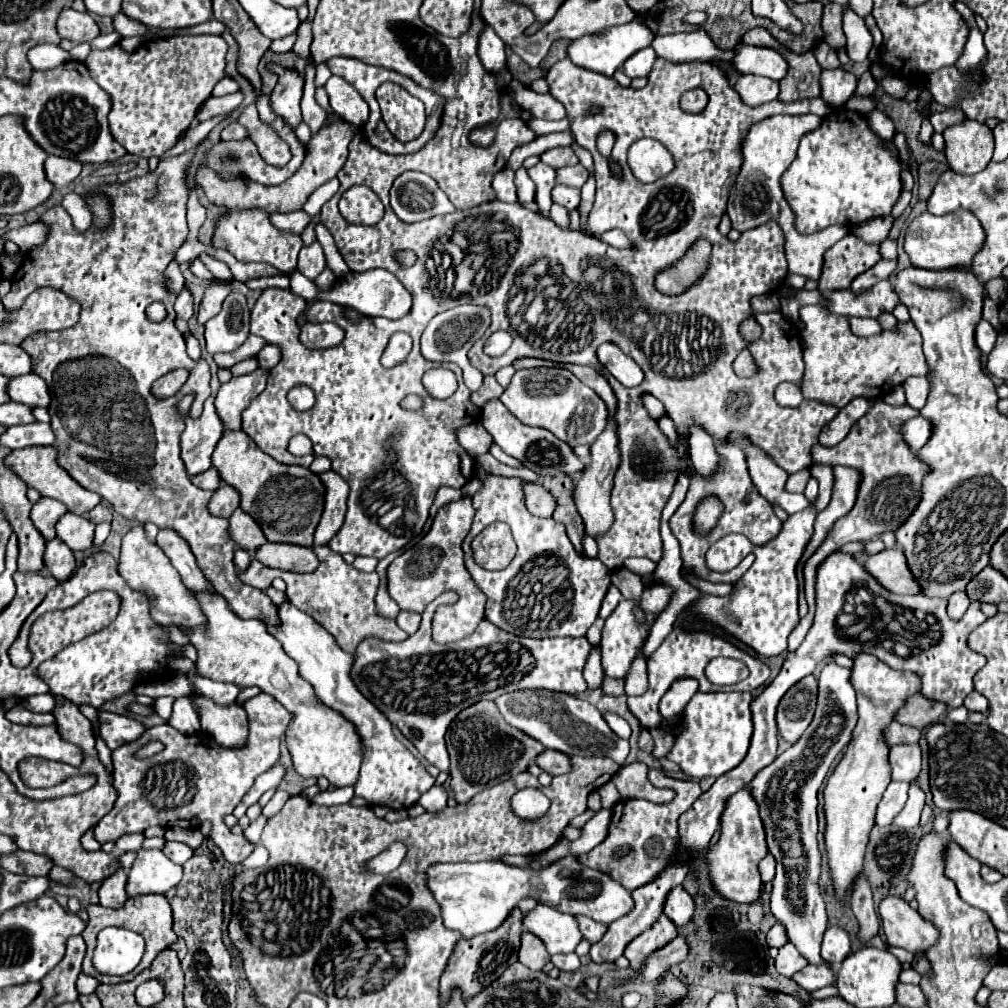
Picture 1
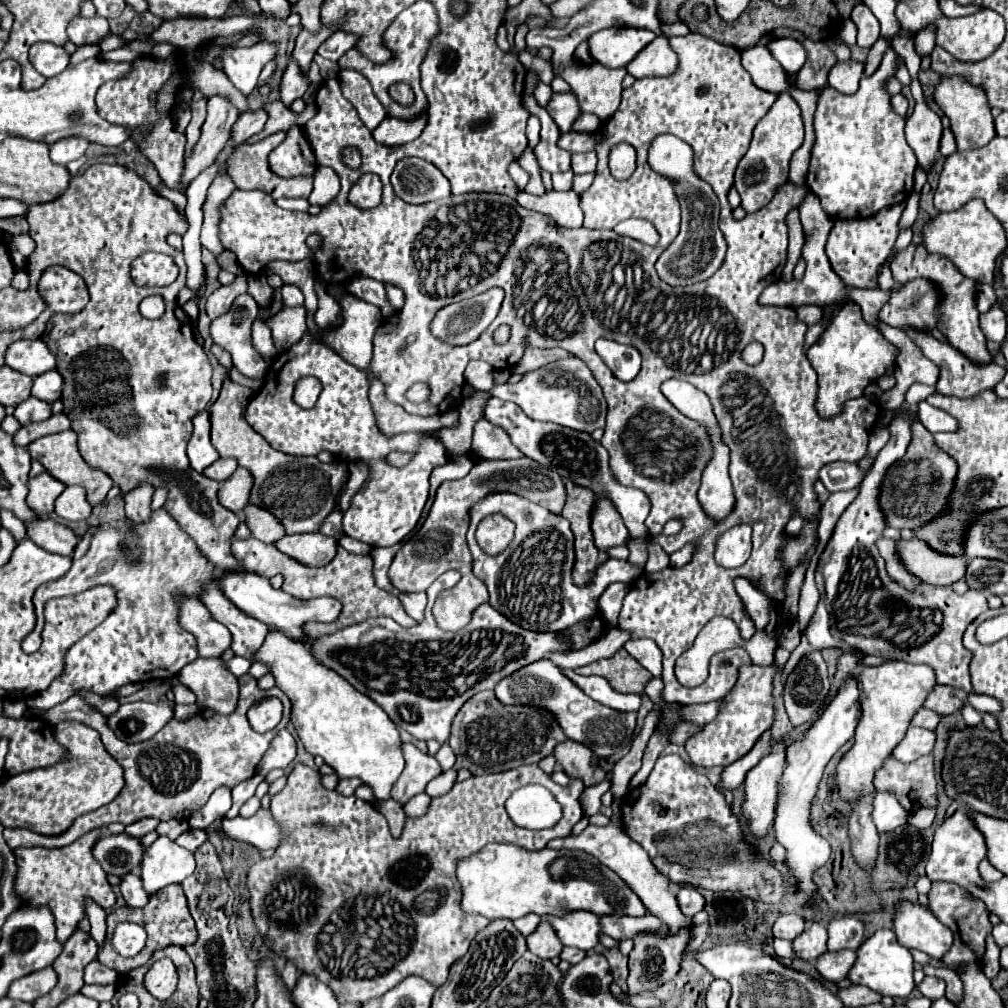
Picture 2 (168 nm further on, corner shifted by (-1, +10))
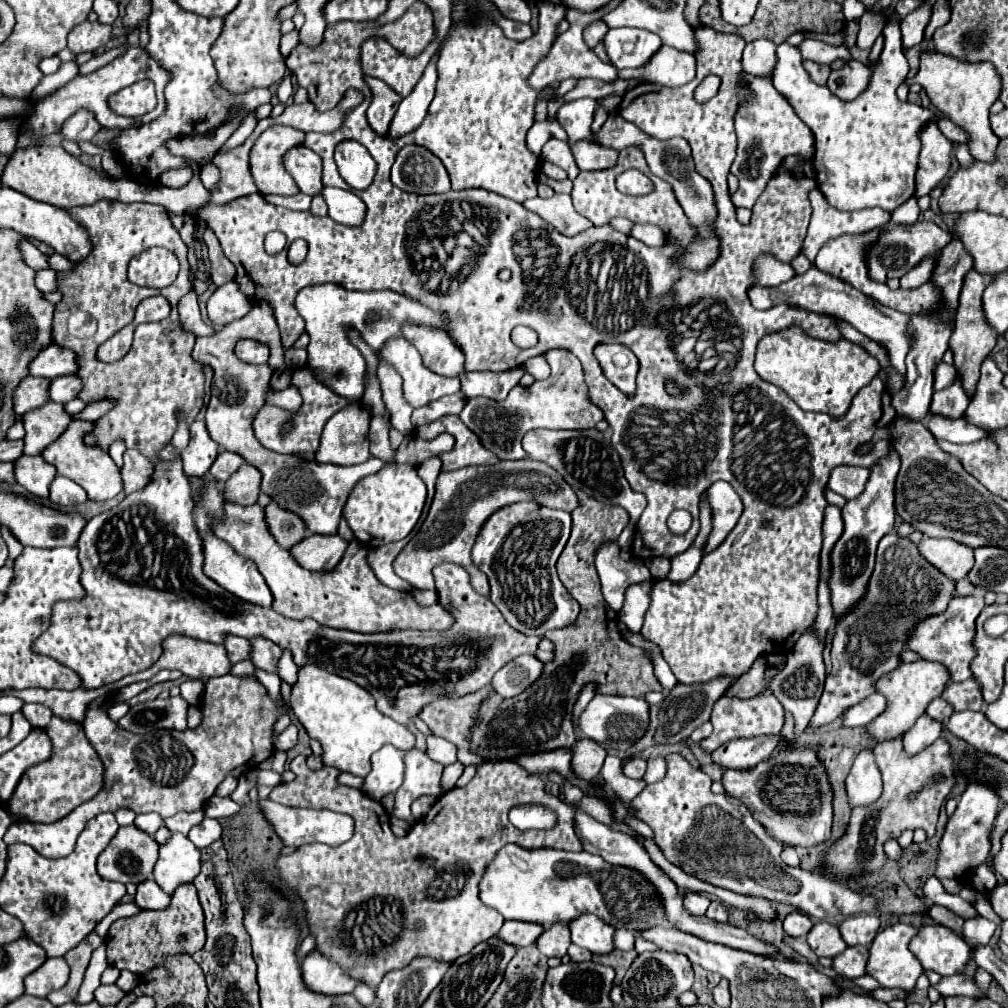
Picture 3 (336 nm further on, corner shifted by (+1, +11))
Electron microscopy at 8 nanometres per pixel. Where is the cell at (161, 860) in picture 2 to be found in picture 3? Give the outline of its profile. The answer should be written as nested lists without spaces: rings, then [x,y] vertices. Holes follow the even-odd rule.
[[[174,833],[166,845],[160,847],[160,857],[154,865],[154,881],[166,891],[174,893],[178,885],[192,883],[200,873],[200,849],[182,833]]]

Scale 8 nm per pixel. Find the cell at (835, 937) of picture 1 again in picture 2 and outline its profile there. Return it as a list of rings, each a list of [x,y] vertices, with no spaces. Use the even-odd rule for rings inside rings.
[[[854,916],[834,918],[828,924],[828,950],[842,950],[844,946],[860,946],[864,940],[864,924]]]

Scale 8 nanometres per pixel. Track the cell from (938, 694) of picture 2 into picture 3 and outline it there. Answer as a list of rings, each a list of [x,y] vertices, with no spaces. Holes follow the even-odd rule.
[[[974,677],[962,683],[948,683],[948,687],[942,693],[942,699],[946,699],[954,707],[954,711],[964,711],[964,709],[982,711],[984,709],[980,683]]]

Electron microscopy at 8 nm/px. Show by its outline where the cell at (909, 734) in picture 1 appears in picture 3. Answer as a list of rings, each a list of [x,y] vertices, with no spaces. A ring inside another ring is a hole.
[[[934,699],[930,705],[928,705],[928,709],[926,709],[926,713],[930,715],[930,717],[934,717],[936,721],[946,721],[950,715],[952,715],[952,705],[950,703],[946,703],[944,699]]]

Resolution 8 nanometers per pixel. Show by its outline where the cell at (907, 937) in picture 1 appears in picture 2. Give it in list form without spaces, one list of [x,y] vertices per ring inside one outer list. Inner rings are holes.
[[[902,900],[896,904],[894,932],[902,946],[916,948],[940,960],[952,946],[952,932],[944,926],[928,906]]]

